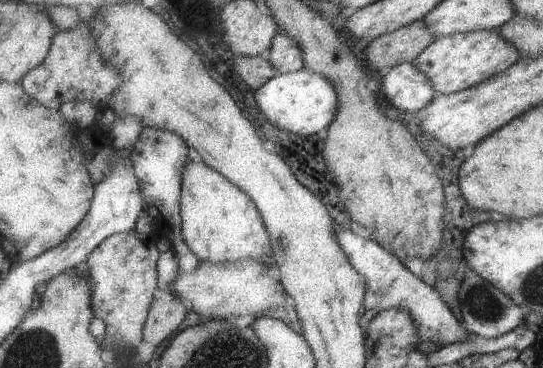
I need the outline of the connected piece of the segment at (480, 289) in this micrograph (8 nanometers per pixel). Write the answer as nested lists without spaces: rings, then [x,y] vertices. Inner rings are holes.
[[[471,269],[468,270],[459,288],[459,301],[461,301],[466,329],[481,337],[497,339],[525,325],[527,318],[525,309],[513,301],[512,297],[505,295],[501,288],[495,287],[493,283]]]

